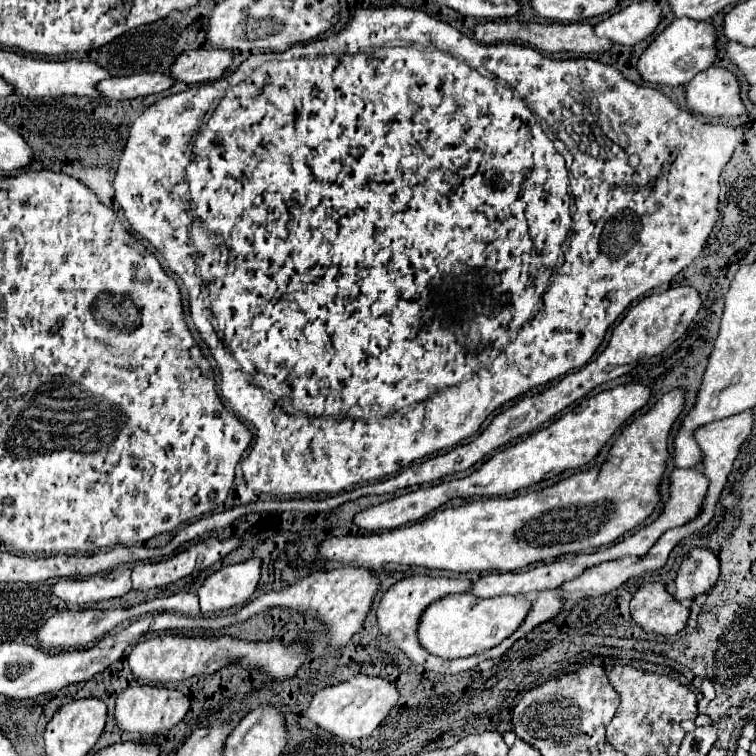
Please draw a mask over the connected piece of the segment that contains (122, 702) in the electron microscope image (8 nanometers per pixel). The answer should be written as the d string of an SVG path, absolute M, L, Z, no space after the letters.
M136 685L136 687L128 687L126 691L122 691L118 695L118 699L116 699L116 723L122 729L134 731L134 733L146 733L146 735L166 733L168 729L172 729L176 723L182 721L188 707L190 707L190 699L182 691L166 689L166 687Z

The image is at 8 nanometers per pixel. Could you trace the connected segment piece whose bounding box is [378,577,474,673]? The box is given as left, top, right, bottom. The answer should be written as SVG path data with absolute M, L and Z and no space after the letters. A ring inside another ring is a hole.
M408 577L408 579L402 579L402 581L394 583L384 593L384 597L380 601L380 607L378 607L380 633L384 637L388 637L390 643L394 643L398 649L402 649L408 659L412 659L418 665L428 667L428 671L434 671L434 673L460 673L460 671L468 671L468 669L474 667L474 663L454 663L454 661L446 663L446 659L434 657L426 649L422 649L422 645L418 643L418 637L416 637L416 629L418 629L422 611L430 603L434 603L434 601L446 597L446 595L452 595L452 593L466 593L470 589L472 589L472 581L470 579L444 579L444 577Z

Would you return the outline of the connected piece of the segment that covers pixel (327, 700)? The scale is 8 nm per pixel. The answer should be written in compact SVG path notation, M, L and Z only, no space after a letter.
M358 675L354 679L342 681L338 685L328 685L326 689L318 691L310 703L308 717L322 729L340 735L342 739L362 739L370 737L372 731L382 723L382 719L386 719L386 715L398 703L398 697L400 693L392 681L386 681L382 677Z

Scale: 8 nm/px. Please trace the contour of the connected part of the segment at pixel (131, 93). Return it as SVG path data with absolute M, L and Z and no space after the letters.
M138 73L132 77L114 77L98 83L98 91L104 99L134 99L142 95L154 95L170 89L174 79L166 73Z

